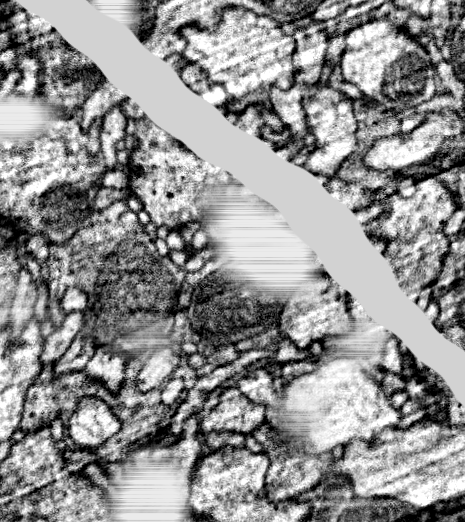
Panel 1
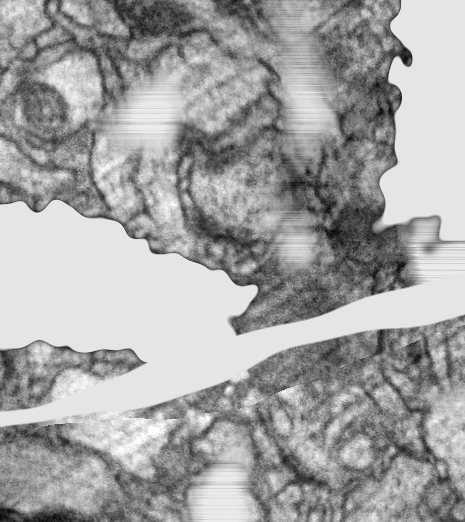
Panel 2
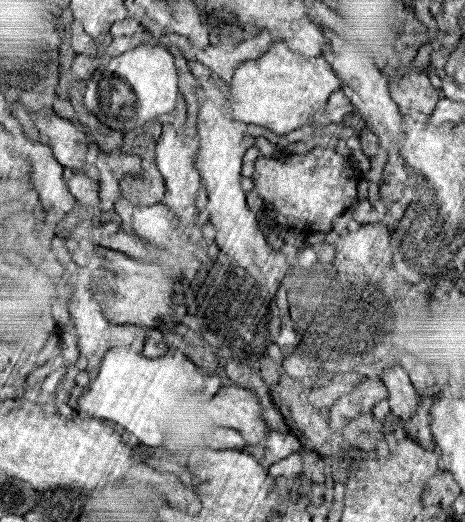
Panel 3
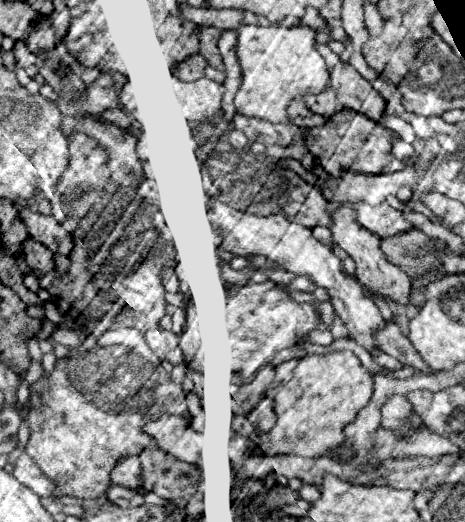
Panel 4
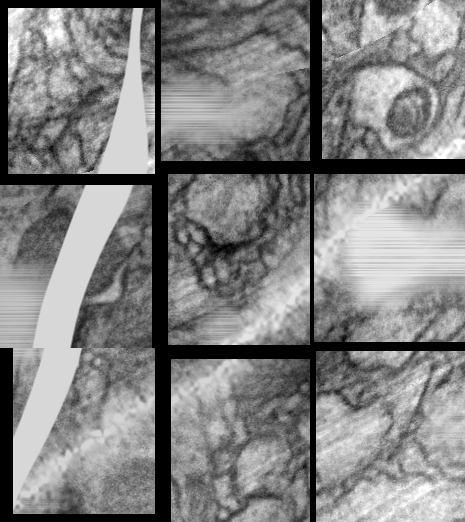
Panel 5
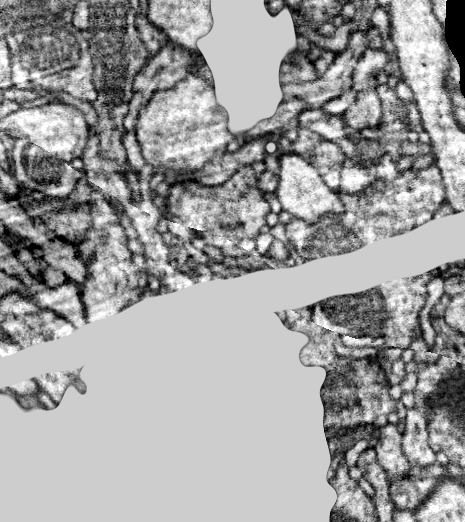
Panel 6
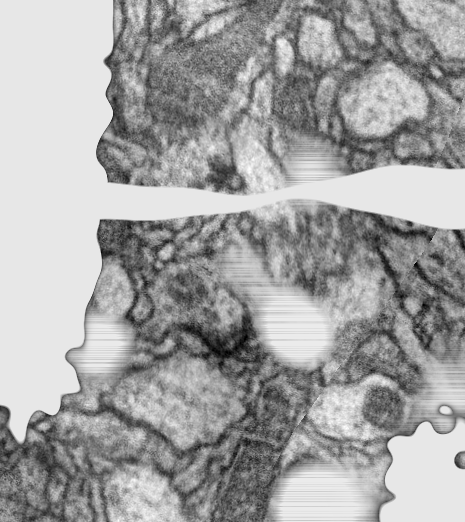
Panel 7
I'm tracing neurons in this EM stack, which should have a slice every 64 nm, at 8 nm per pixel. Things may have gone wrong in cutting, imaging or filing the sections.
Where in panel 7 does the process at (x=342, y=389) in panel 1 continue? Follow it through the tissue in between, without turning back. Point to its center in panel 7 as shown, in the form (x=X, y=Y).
(x=375, y=103)

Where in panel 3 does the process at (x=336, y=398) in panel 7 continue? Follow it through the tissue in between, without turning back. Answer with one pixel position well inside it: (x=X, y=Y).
(x=144, y=81)

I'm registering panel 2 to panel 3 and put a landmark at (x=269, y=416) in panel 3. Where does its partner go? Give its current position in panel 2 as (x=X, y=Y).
(x=263, y=448)

